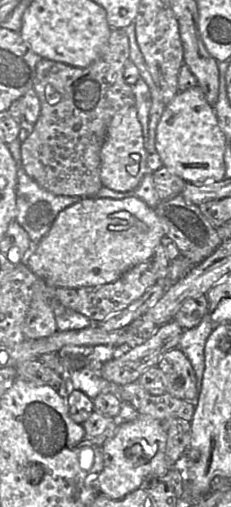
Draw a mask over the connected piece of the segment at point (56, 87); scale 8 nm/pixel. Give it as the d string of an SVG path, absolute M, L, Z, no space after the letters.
M113 28L101 54L87 67L74 67L46 58L38 62L33 88L39 98L41 111L33 131L21 143L21 160L26 173L47 191L56 195L96 197L103 187L100 151L110 121L119 110L136 105L132 86L123 77L129 53L129 38L125 29Z

